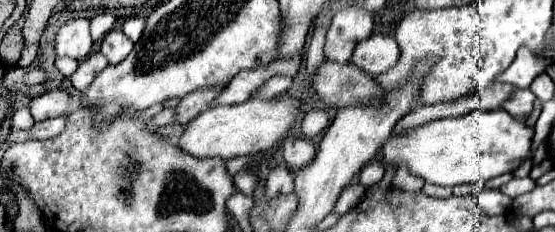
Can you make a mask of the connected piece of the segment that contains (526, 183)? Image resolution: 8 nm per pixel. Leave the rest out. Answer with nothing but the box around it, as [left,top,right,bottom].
[499,177,535,199]

